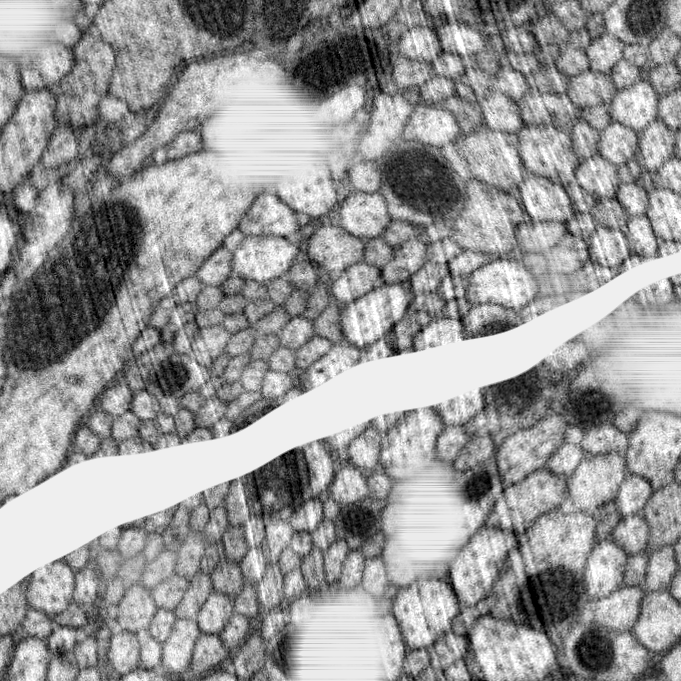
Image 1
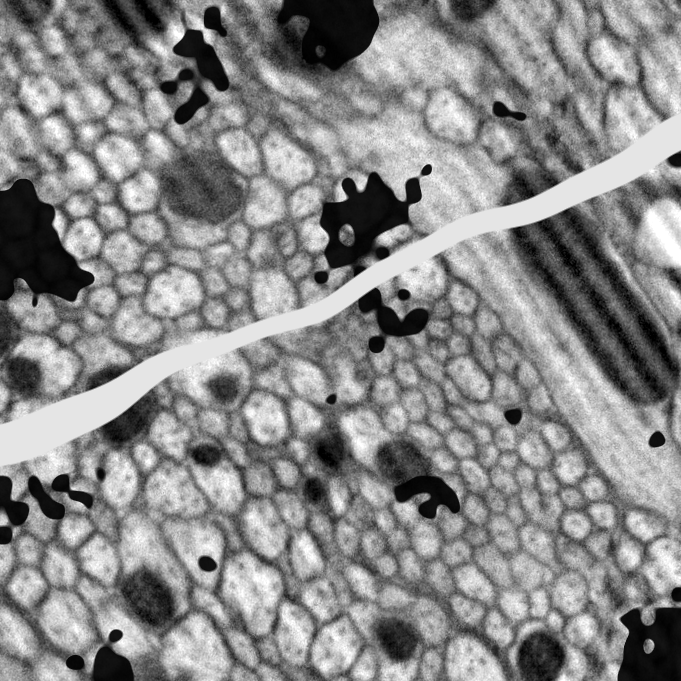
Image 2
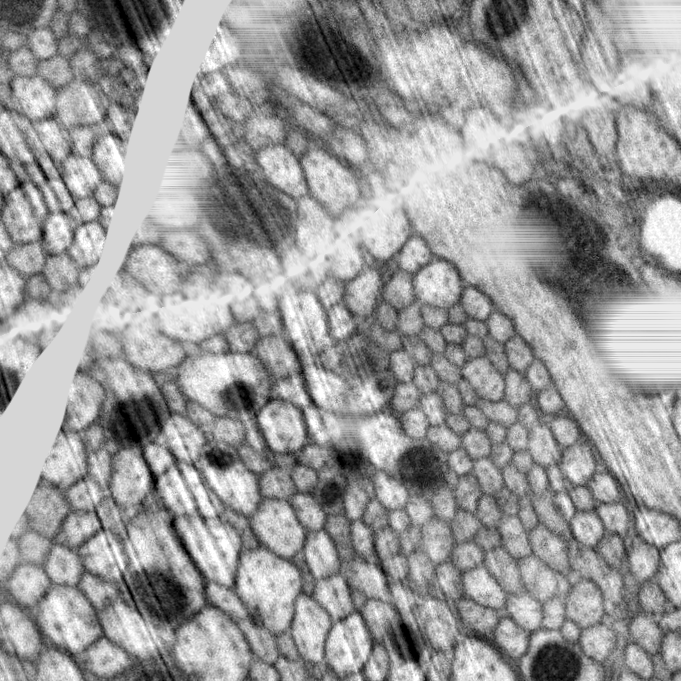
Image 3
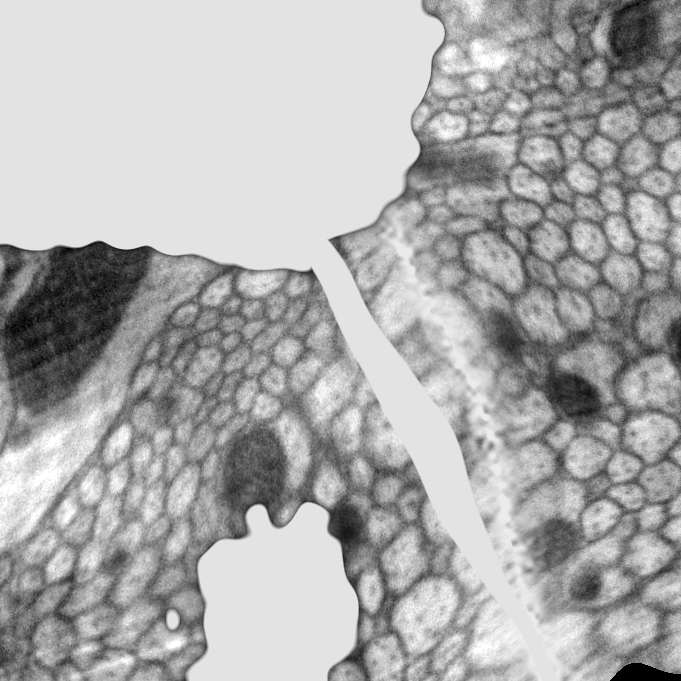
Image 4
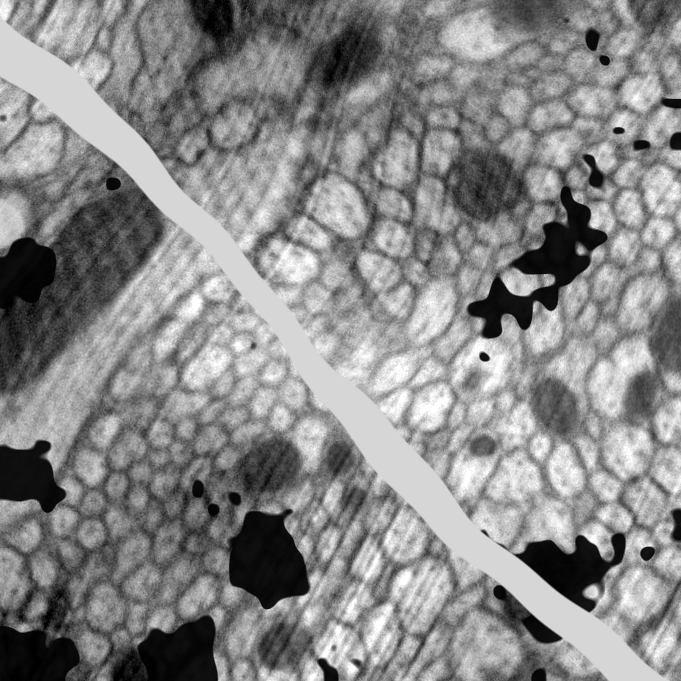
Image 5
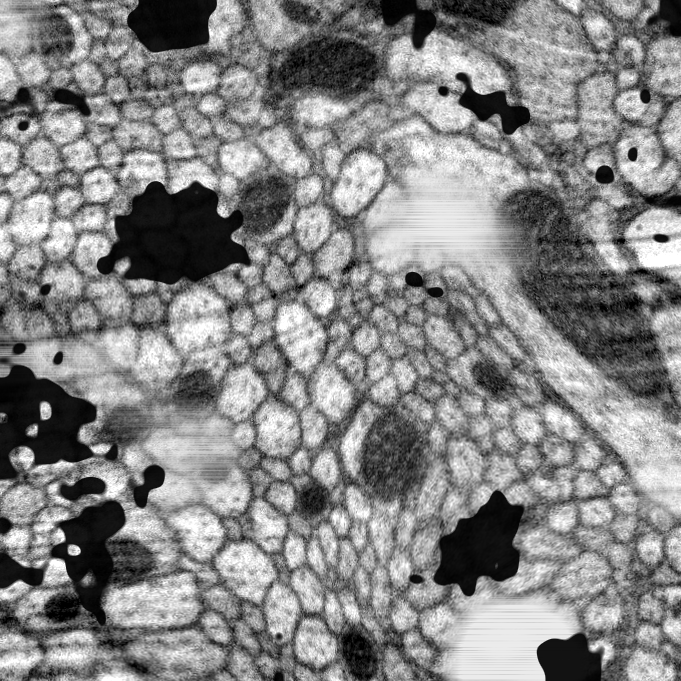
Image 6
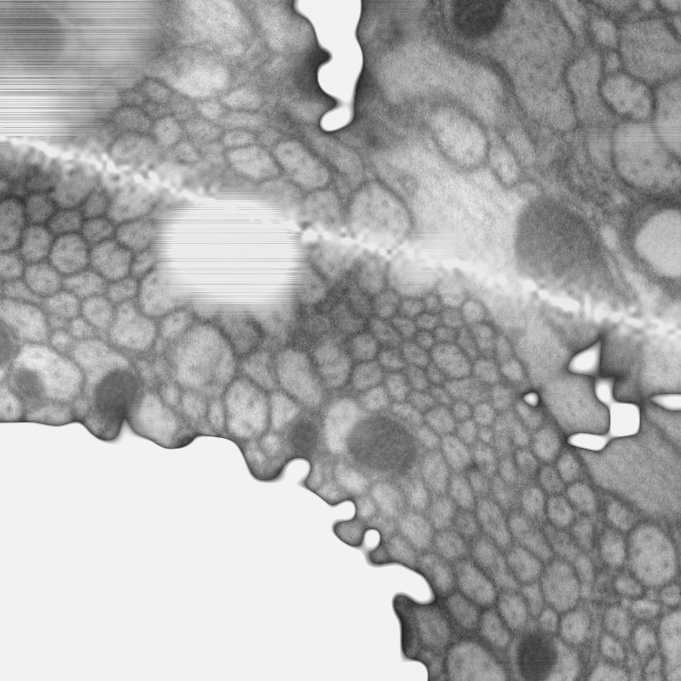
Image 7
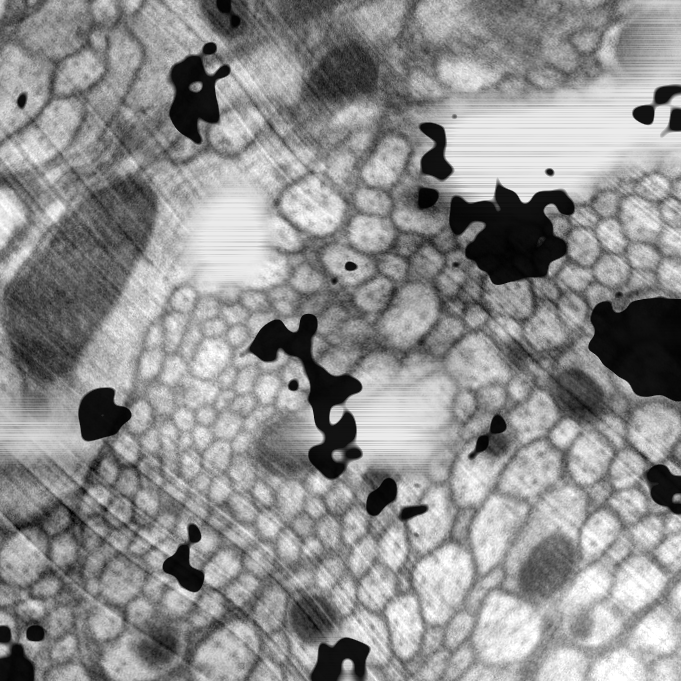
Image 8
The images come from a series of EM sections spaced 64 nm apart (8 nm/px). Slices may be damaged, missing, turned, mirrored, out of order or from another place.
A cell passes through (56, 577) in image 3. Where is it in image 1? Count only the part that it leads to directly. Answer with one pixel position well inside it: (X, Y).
(661, 567)

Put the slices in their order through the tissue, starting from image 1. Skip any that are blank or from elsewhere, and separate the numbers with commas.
1, 6, 4, 8, 7, 5, 2, 3

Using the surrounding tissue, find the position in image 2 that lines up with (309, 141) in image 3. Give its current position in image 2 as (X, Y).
(271, 125)

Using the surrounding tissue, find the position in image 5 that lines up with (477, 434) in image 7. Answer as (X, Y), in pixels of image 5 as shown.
(167, 458)

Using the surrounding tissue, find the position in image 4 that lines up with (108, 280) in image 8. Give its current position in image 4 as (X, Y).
(108, 309)

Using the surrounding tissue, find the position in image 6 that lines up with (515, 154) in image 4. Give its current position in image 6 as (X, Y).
(169, 179)

